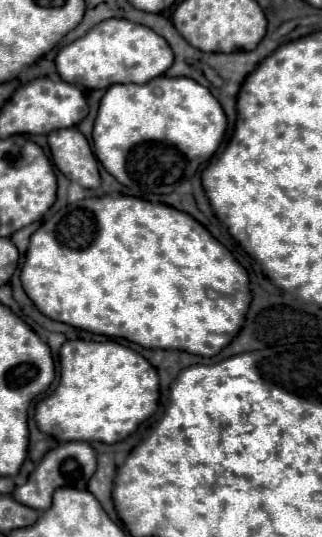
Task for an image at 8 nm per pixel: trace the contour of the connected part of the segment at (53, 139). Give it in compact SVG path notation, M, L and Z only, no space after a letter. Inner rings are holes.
M71 127L63 131L53 131L49 135L49 149L55 165L59 153L59 171L69 181L75 181L87 189L97 189L101 185L97 159L89 147L89 141L79 129Z

